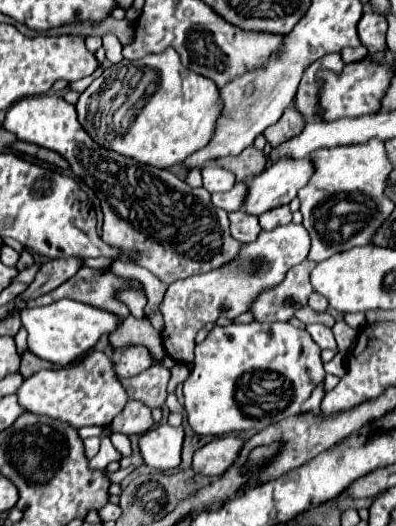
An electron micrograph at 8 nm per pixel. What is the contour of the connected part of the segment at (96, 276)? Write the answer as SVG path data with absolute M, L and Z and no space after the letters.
M82 267L72 279L62 283L56 291L36 299L34 305L50 305L54 301L68 297L68 299L76 299L76 301L82 301L88 305L96 305L100 309L108 309L112 313L120 313L120 319L124 319L130 311L124 303L114 299L114 293L126 285L140 287L138 281L122 279L122 277L114 275L110 269Z

